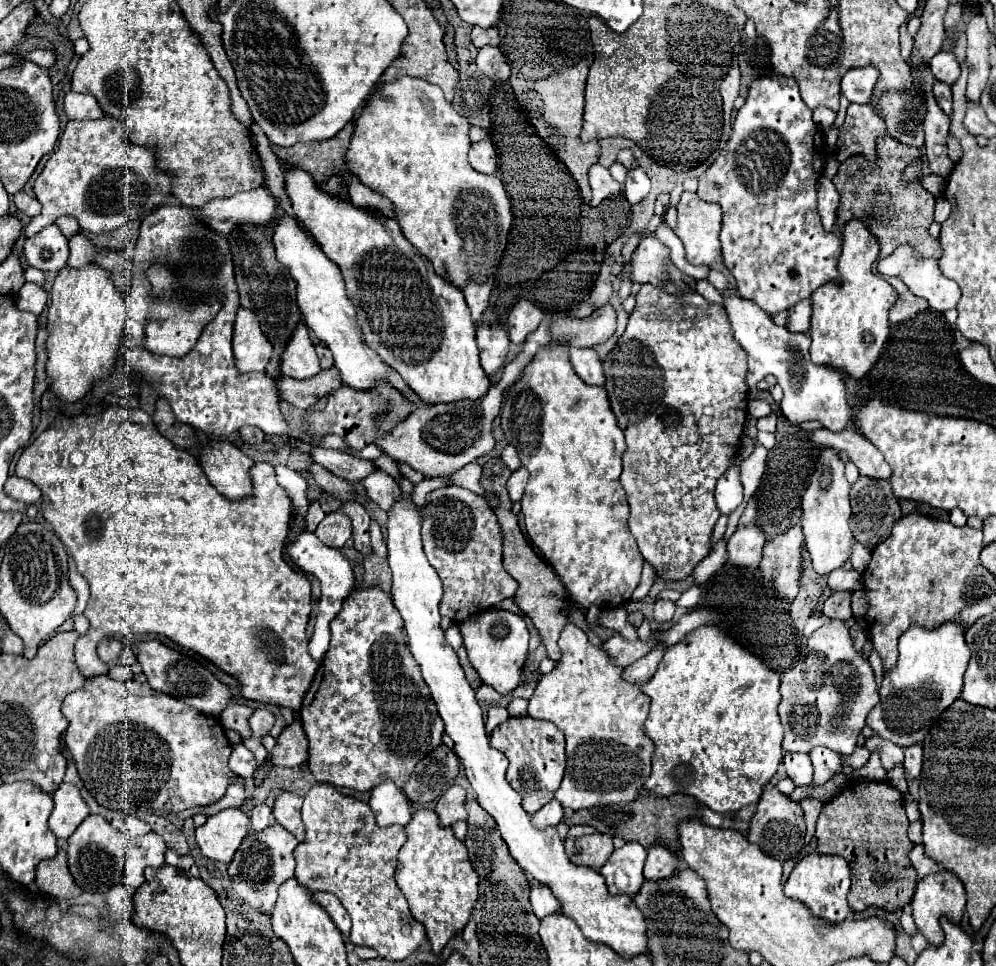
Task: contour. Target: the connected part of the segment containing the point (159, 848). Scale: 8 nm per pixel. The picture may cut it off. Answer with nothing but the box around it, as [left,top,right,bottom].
[121,832,165,890]

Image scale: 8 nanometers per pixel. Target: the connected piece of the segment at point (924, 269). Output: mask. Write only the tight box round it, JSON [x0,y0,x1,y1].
[879,246,961,312]

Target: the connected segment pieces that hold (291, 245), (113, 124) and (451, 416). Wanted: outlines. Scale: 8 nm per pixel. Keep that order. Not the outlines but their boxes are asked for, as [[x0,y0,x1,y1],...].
[[273,214,389,390],[25,116,173,236],[375,376,511,478]]

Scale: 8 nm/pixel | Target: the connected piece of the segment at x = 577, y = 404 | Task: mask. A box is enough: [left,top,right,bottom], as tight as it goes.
[501,344,643,610]

